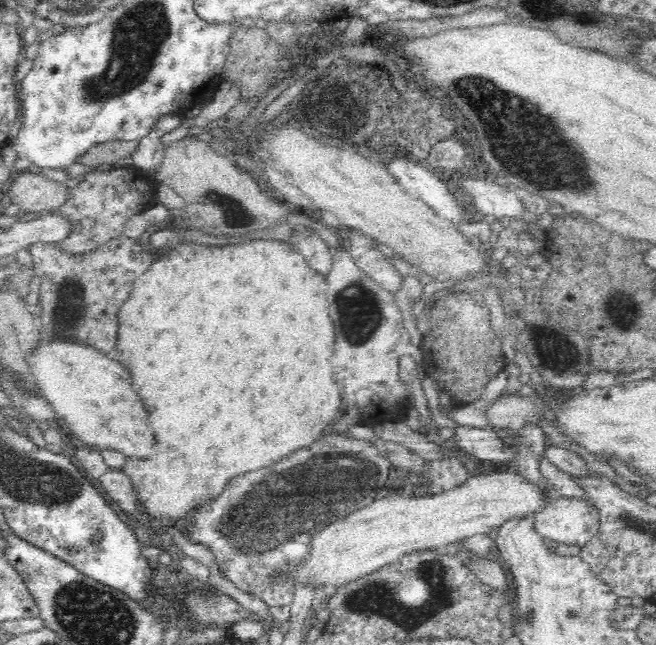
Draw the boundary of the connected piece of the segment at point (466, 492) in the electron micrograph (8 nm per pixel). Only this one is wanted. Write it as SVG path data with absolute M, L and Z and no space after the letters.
M473 471L464 484L448 489L442 493L417 497L408 492L386 492L373 500L370 504L357 508L354 512L331 522L318 529L308 540L308 552L302 562L286 569L278 569L277 573L265 576L265 583L282 586L291 584L297 591L298 586L311 586L311 592L325 590L333 593L346 583L356 582L366 576L372 576L389 564L402 559L412 552L427 549L442 549L458 539L470 537L475 534L488 534L492 528L498 528L508 517L528 511L538 511L544 506L537 490L528 486L518 472L509 471L503 474L480 474Z

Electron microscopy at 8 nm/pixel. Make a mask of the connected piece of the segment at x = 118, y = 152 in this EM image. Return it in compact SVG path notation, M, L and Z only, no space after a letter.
M140 139L104 143L90 148L80 163L99 168L115 166L120 159L132 157L138 148Z

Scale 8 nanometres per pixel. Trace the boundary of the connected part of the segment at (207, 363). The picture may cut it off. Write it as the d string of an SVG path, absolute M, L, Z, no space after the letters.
M182 241L176 248L160 253L162 260L158 260L144 276L137 279L130 299L118 314L120 336L116 346L116 358L120 358L120 362L132 370L132 378L140 384L138 394L144 406L148 406L144 410L148 412L150 424L154 428L152 452L146 456L126 456L122 472L130 478L133 491L136 492L137 510L140 510L146 518L152 518L160 524L168 524L166 529L175 526L185 533L185 530L188 530L185 526L192 524L196 514L200 514L200 510L210 506L216 500L216 496L222 494L232 476L246 474L248 470L256 470L262 466L272 466L282 456L318 442L325 435L327 425L341 415L343 407L341 392L336 388L330 362L334 354L334 328L332 320L324 310L324 294L328 284L322 275L316 274L306 266L300 252L296 252L286 244L292 243L250 242L244 246L230 246L230 248L206 248L206 245L196 242Z

